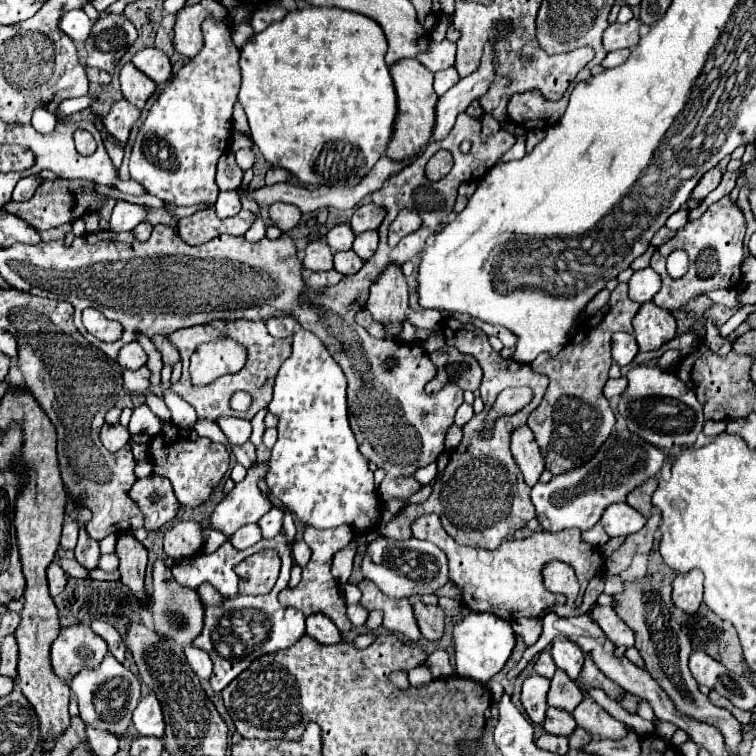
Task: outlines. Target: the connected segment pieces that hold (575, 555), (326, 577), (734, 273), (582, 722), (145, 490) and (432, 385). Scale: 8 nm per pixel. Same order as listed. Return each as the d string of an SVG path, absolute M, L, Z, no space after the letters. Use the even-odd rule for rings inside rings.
M424 515L412 523L412 533L416 539L428 539L434 545L438 545L450 565L450 579L462 589L462 601L472 611L486 611L502 617L504 621L514 623L516 619L536 619L542 611L546 611L552 605L564 605L566 597L556 595L544 589L542 583L542 565L550 559L564 561L572 565L576 571L576 577L580 581L580 593L576 597L576 605L582 603L586 585L592 577L604 573L604 557L600 549L588 545L582 539L580 529L564 529L558 533L550 531L534 531L526 539L506 539L498 549L474 549L458 545L454 539L450 539L440 523L438 515Z
M340 525L340 527L334 527L334 529L310 529L306 527L304 529L304 541L306 545L312 549L312 557L310 557L310 563L302 569L302 579L296 587L286 587L280 591L278 599L282 605L286 607L294 607L299 609L306 616L315 612L326 613L334 625L340 629L340 633L348 633L352 629L352 623L346 615L346 605L342 601L342 595L340 595L340 585L338 581L332 577L330 573L330 567L332 567L332 559L338 551L342 551L350 541L352 541L352 529L348 525Z
M722 197L720 201L712 203L706 213L696 219L688 221L670 241L660 245L652 255L650 267L662 277L662 289L654 295L654 303L668 311L678 311L688 305L692 299L708 293L706 289L734 289L740 283L740 263L742 263L742 241L746 233L746 221L742 211L730 201L730 197ZM684 249L690 259L688 273L680 279L672 279L666 271L666 259L672 251Z
M586 697L576 709L574 709L574 719L578 727L588 731L594 741L600 739L622 739L626 737L632 729L624 725L622 721L614 719L610 713L606 713L592 697Z
M148 475L144 479L138 479L130 489L130 497L142 509L146 517L144 529L148 531L160 529L178 513L180 507L174 491L170 489L170 481L166 481L164 477Z
M454 347L442 349L440 353L430 353L430 359L436 365L434 379L426 385L426 393L434 395L444 385L458 385L462 391L476 391L480 387L482 369L474 357L460 353Z

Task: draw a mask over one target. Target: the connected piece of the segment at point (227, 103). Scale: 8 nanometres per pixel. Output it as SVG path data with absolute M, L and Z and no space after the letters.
M206 19L202 23L204 33L204 49L184 65L178 75L168 83L168 87L160 93L158 101L152 105L144 125L136 135L136 143L132 147L130 157L130 175L134 181L142 183L150 195L160 197L166 203L184 207L184 205L214 205L220 189L216 185L216 163L224 153L226 141L232 133L232 107L240 89L240 69L238 57L240 51L230 39L230 27L226 21L216 23L214 19Z

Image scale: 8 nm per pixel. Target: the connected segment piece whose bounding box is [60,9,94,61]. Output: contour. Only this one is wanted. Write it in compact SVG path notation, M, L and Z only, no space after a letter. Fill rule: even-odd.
M72 9L60 19L60 29L76 43L80 51L80 61L86 59L84 41L86 37L90 37L90 27L94 27L94 21L90 21L82 9Z

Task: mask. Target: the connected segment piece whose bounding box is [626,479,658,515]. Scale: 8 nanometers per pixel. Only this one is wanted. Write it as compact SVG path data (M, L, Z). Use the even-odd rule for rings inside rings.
M648 479L644 485L636 487L630 495L628 495L628 505L632 505L636 511L640 511L642 515L650 515L650 511L654 509L654 505L650 505L652 501L652 493L658 487L658 479Z

